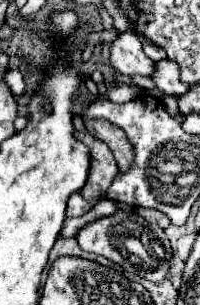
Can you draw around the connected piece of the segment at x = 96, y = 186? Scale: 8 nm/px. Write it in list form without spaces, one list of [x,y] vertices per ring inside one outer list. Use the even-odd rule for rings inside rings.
[[[75,131],[75,139],[79,139],[81,143],[87,145],[89,149],[89,157],[91,157],[91,167],[89,167],[89,177],[85,187],[79,191],[89,203],[95,203],[97,199],[101,199],[109,187],[109,183],[115,179],[119,167],[113,159],[113,153],[109,151],[109,147],[105,147],[105,143],[101,143],[99,139],[95,139],[93,135],[85,133],[85,131]]]

